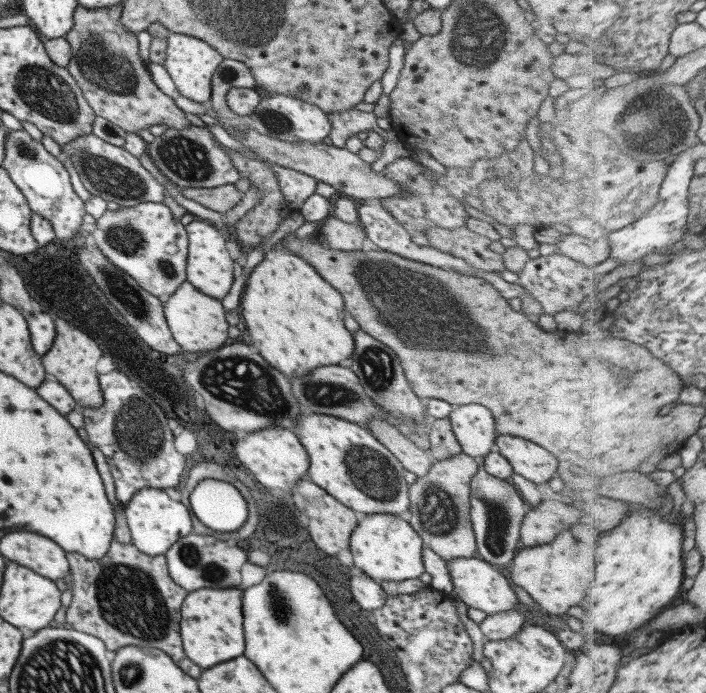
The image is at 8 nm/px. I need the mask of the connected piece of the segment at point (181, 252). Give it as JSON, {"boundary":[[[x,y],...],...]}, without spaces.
{"boundary":[[[140,202],[133,207],[106,210],[96,219],[91,236],[107,262],[133,278],[139,288],[151,296],[163,300],[185,281],[188,240],[184,224],[174,219],[162,203]]]}

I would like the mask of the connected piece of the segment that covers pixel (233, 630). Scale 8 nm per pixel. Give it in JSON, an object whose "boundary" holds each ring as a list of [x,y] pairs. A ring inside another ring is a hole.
{"boundary":[[[199,588],[186,593],[181,604],[179,636],[183,642],[185,656],[203,670],[219,662],[231,660],[243,654],[243,632],[241,632],[241,590],[239,588]]]}

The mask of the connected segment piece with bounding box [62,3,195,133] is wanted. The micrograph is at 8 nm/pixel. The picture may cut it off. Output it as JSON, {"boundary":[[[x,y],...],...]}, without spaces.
{"boundary":[[[119,3],[98,9],[88,9],[77,5],[72,14],[72,27],[62,36],[71,47],[71,60],[66,66],[67,72],[74,78],[83,98],[93,109],[95,116],[116,124],[126,133],[137,133],[154,124],[166,124],[167,127],[174,129],[195,127],[189,124],[183,116],[184,112],[173,103],[173,97],[163,94],[151,81],[146,66],[138,56],[135,35],[121,24],[121,11],[122,5]]]}

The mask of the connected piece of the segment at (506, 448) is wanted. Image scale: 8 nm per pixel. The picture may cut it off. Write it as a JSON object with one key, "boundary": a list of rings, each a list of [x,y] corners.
{"boundary":[[[496,435],[493,449],[512,466],[514,473],[541,484],[555,476],[555,458],[542,446],[527,439],[511,435]]]}

